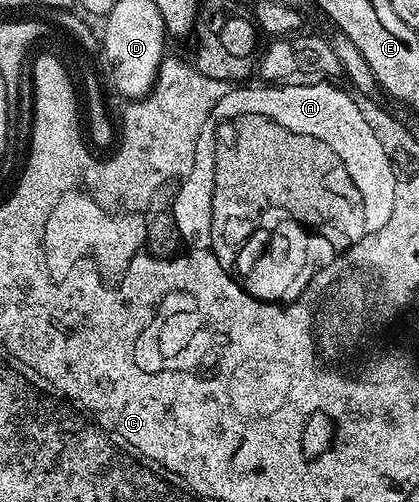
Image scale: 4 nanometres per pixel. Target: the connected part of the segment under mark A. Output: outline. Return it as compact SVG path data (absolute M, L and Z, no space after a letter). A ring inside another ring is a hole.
M287 82L287 90L283 90L283 83L263 87L267 88L255 86L251 92L251 110L281 114L281 122L291 130L303 130L327 140L339 150L363 194L371 194L371 198L367 196L365 200L389 204L391 208L391 168L387 168L387 156L383 156L383 148L375 144L376 136L371 136L373 128L367 128L367 124L359 120L359 112L351 108L356 97L346 87L338 88L335 82ZM367 172L371 172L371 186Z

